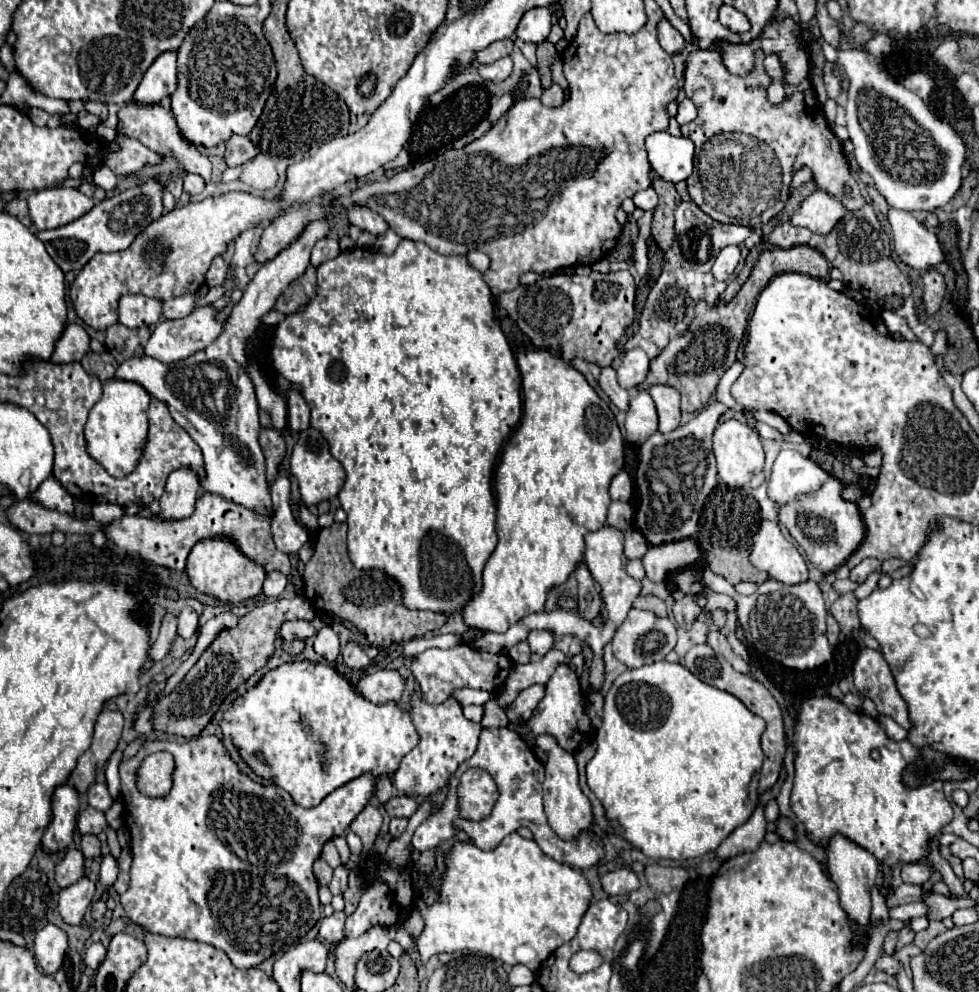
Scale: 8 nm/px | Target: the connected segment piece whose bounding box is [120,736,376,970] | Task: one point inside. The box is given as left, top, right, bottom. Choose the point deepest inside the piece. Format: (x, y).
(223, 860)

